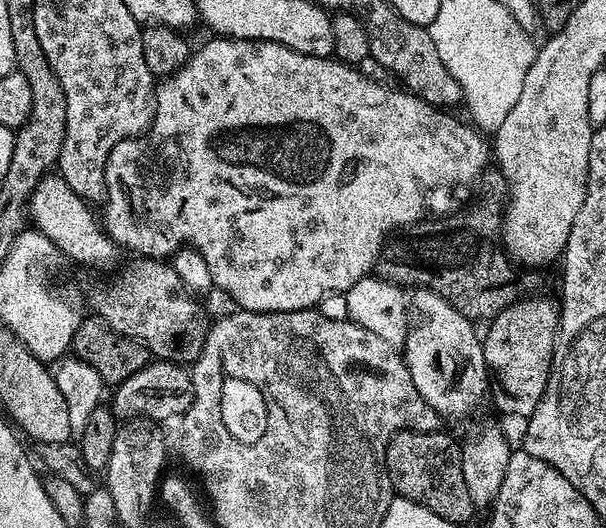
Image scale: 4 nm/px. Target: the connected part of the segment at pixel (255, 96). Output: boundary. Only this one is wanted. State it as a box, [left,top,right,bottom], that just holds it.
[103,41,490,314]

